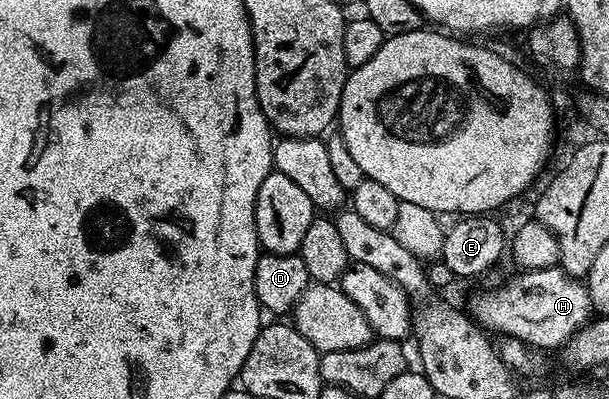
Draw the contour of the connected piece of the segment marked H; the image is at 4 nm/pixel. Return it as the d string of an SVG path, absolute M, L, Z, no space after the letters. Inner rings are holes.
M550 266L544 270L525 270L516 275L516 278L509 279L504 286L499 286L496 290L483 290L472 300L471 310L469 309L470 317L484 331L496 330L503 338L516 338L526 346L548 352L547 350L558 351L566 346L567 341L582 326L592 321L593 307L586 285L580 279L570 278L559 266Z

